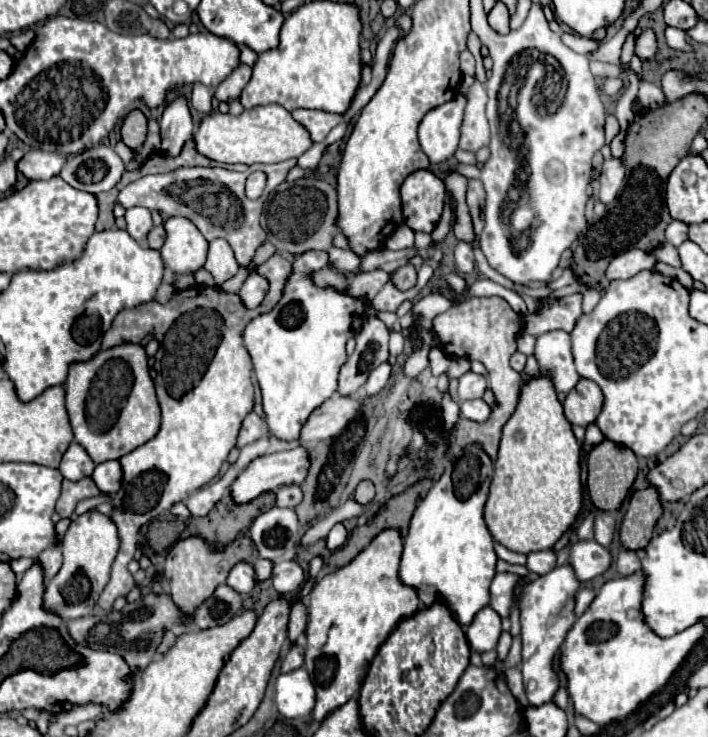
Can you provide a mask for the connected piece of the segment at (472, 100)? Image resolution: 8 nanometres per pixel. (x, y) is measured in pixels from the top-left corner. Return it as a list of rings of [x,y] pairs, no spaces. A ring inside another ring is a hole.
[[[474,83],[468,93],[464,93],[468,103],[464,111],[464,121],[460,127],[460,149],[476,153],[480,147],[490,143],[490,127],[486,119],[486,89],[482,83]]]

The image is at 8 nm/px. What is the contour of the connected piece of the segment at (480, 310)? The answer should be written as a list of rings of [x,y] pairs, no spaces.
[[[472,297],[472,299],[466,299],[464,303],[452,305],[446,313],[438,315],[432,321],[432,329],[436,331],[436,337],[448,357],[452,359],[464,357],[470,361],[480,361],[488,371],[490,389],[496,395],[496,405],[492,407],[490,419],[484,423],[472,423],[472,425],[456,423],[454,437],[460,447],[466,447],[468,443],[480,443],[486,449],[486,453],[490,453],[490,457],[496,459],[502,427],[514,413],[520,399],[522,385],[526,383],[524,375],[516,373],[508,365],[508,359],[512,357],[512,353],[516,353],[516,335],[522,329],[520,317],[512,311],[512,307],[502,297]]]

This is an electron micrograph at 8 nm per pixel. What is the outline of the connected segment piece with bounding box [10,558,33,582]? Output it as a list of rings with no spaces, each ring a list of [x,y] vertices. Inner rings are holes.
[[[20,558],[10,562],[11,569],[14,571],[17,582],[19,582],[24,573],[32,566],[33,560],[30,558]]]

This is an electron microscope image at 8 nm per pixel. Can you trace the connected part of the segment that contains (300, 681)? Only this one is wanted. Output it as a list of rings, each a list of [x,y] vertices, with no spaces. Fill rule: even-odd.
[[[304,667],[280,675],[276,681],[276,705],[288,719],[308,717],[314,709],[316,691]]]

